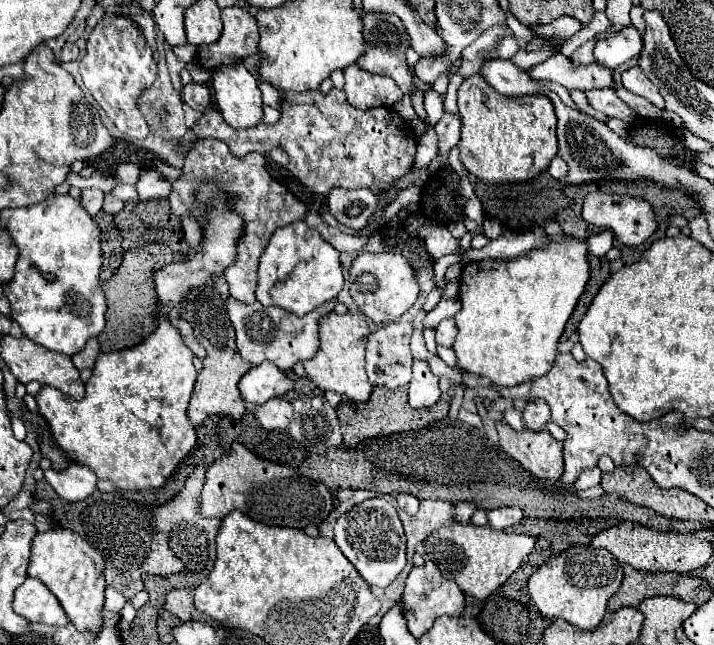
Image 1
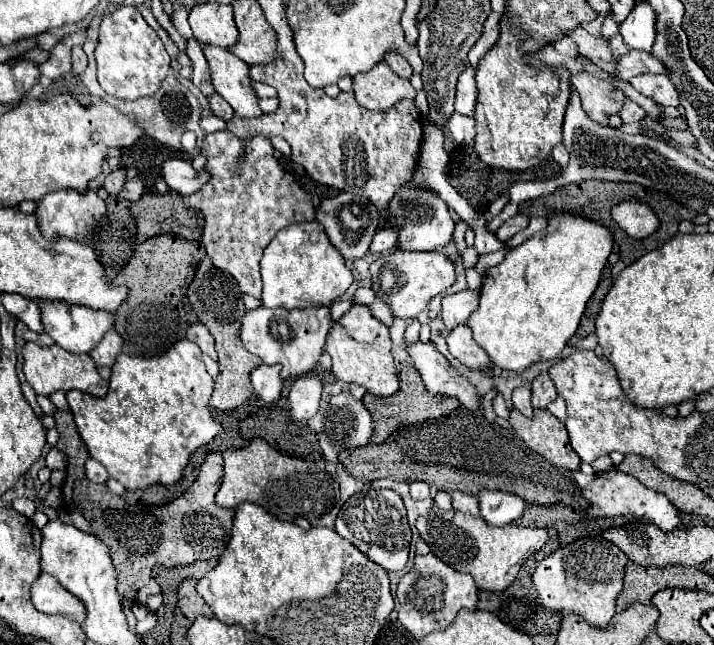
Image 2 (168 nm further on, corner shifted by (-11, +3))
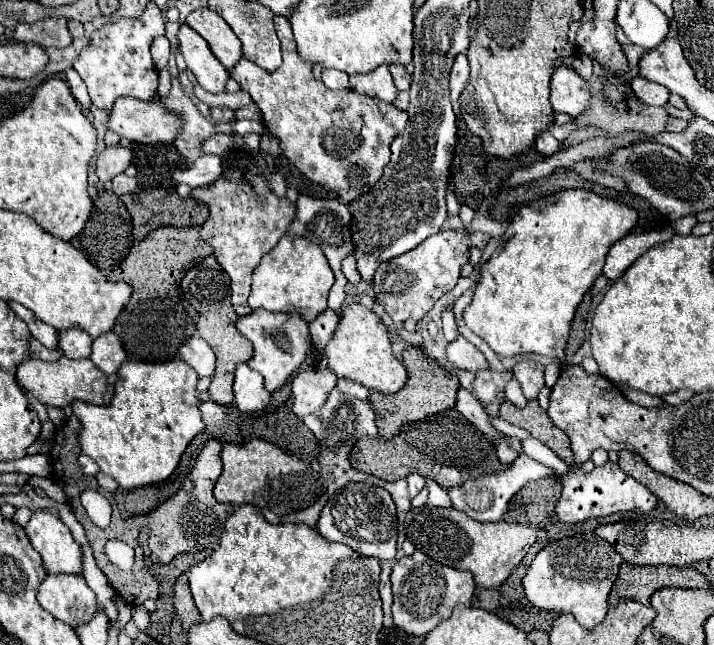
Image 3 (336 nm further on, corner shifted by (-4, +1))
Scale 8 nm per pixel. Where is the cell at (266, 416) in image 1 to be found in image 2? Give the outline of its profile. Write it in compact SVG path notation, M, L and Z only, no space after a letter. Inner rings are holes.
M311 375L295 379L289 393L293 421L307 421L309 417L313 417L319 409L321 393L323 393L323 381L319 377Z

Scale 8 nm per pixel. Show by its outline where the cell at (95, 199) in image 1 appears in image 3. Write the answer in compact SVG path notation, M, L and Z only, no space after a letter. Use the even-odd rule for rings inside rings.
M108 147L104 149L96 159L96 175L100 181L110 181L118 173L124 173L124 169L132 161L132 151L124 147Z

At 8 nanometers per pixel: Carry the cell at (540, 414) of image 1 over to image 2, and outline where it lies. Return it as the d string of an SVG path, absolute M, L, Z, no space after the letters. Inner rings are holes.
M547 371L539 373L533 381L531 381L531 389L533 389L533 407L535 409L545 409L555 397L555 385L551 381L551 377L547 375Z

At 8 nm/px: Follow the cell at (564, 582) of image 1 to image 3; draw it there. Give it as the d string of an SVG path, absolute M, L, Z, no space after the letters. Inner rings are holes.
M594 531L578 533L566 537L566 541L556 541L556 545L544 545L544 553L534 553L522 580L524 593L537 609L572 613L582 627L594 629L608 613L608 593L618 577L620 563L622 557L608 541L596 537Z

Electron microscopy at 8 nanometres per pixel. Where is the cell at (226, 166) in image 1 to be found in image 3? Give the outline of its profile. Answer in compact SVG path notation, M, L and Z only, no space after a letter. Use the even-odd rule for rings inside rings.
M234 149L228 153L228 169L222 171L214 183L192 189L188 195L210 209L210 217L202 225L200 237L212 245L216 261L232 279L232 305L248 301L254 267L260 263L262 255L288 233L288 227L296 217L296 203L272 193L268 179L272 173L272 169L264 173L248 149Z

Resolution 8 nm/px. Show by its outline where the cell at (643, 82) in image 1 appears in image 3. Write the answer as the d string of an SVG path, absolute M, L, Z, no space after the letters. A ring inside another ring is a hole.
M634 77L630 81L630 87L632 87L634 95L640 101L644 101L646 105L664 105L670 99L670 91L664 89L664 85L658 85L658 83L642 79L642 77Z

